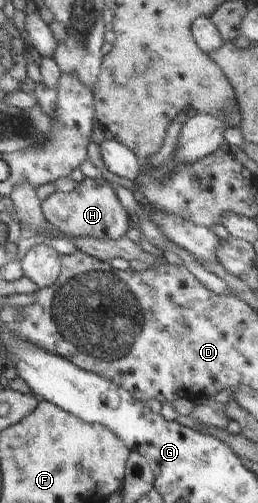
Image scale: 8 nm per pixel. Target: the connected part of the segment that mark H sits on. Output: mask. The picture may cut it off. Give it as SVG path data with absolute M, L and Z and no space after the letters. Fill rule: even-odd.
M86 179L78 182L70 192L54 192L40 203L40 209L45 221L52 223L64 235L70 237L94 237L94 239L120 239L128 228L133 225L133 219L114 195L112 187L104 179Z

